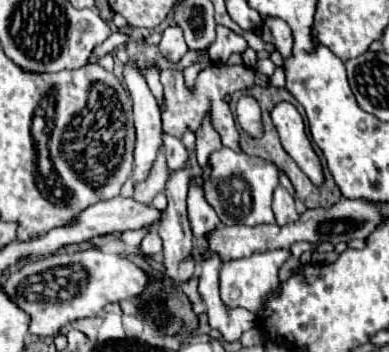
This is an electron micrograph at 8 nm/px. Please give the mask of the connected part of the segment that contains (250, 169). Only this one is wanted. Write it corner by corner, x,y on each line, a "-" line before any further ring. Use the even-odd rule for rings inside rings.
227,147
215,151
211,155
211,177
205,187
205,197
217,211
223,225
243,223
243,225
259,225
259,223
275,223
271,211
271,195
279,185
279,171
273,163
263,161
259,157
249,157
245,153
235,153

